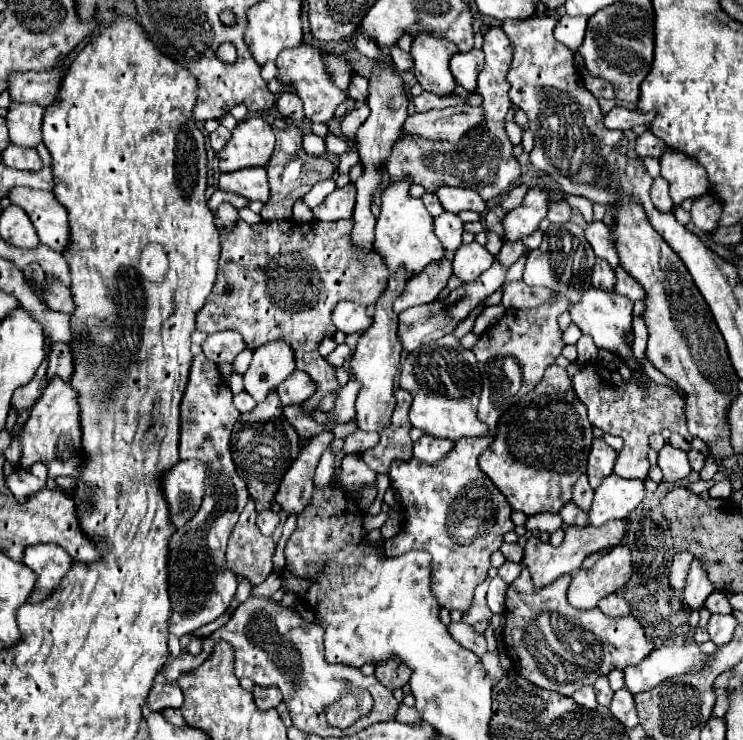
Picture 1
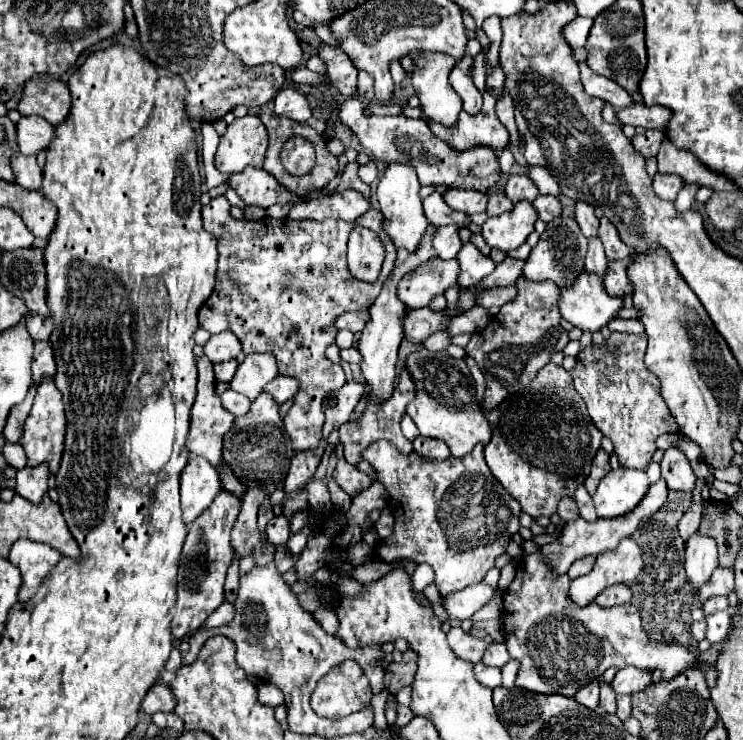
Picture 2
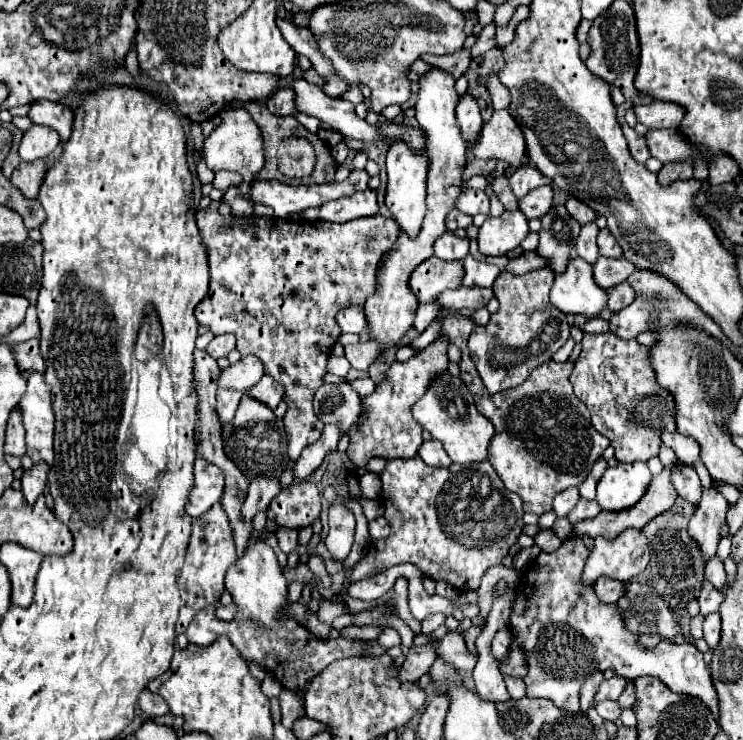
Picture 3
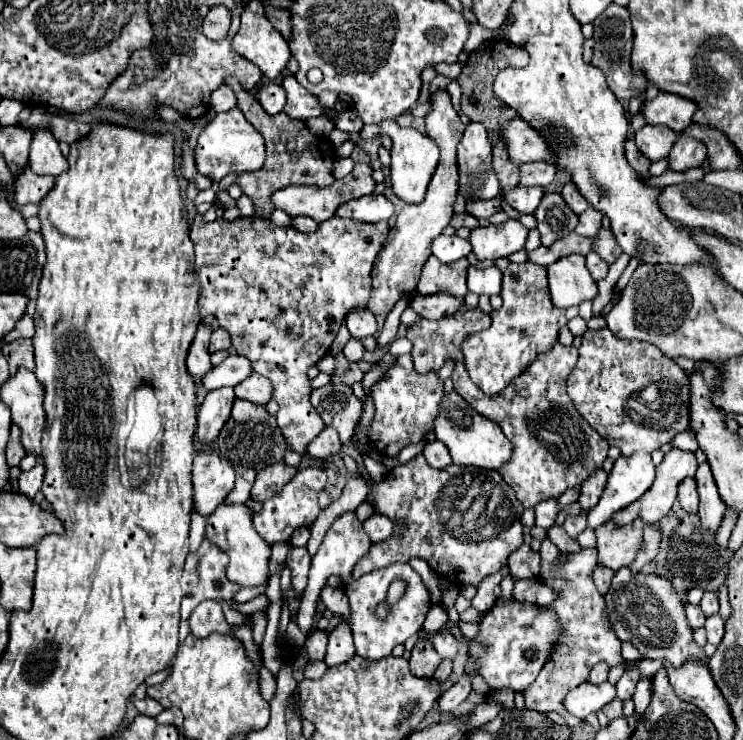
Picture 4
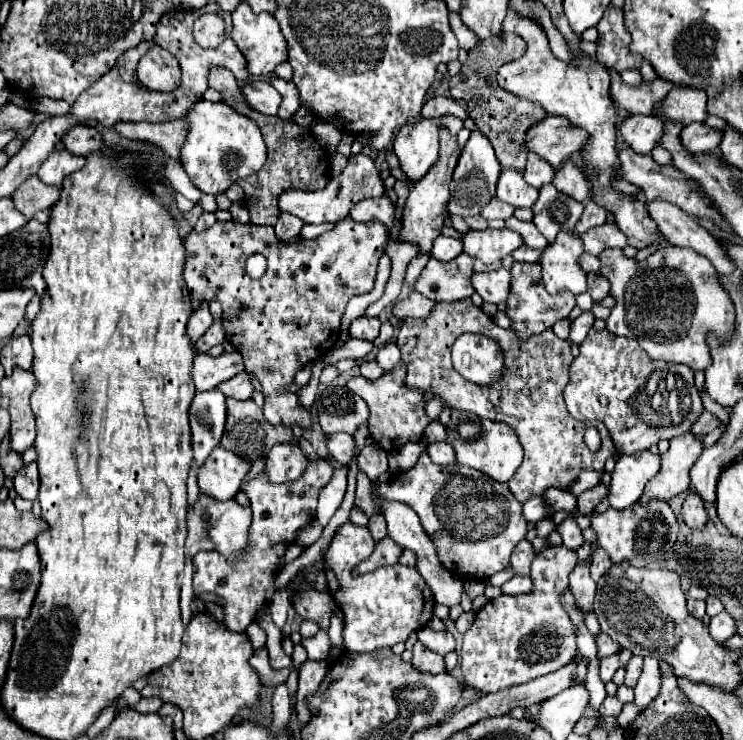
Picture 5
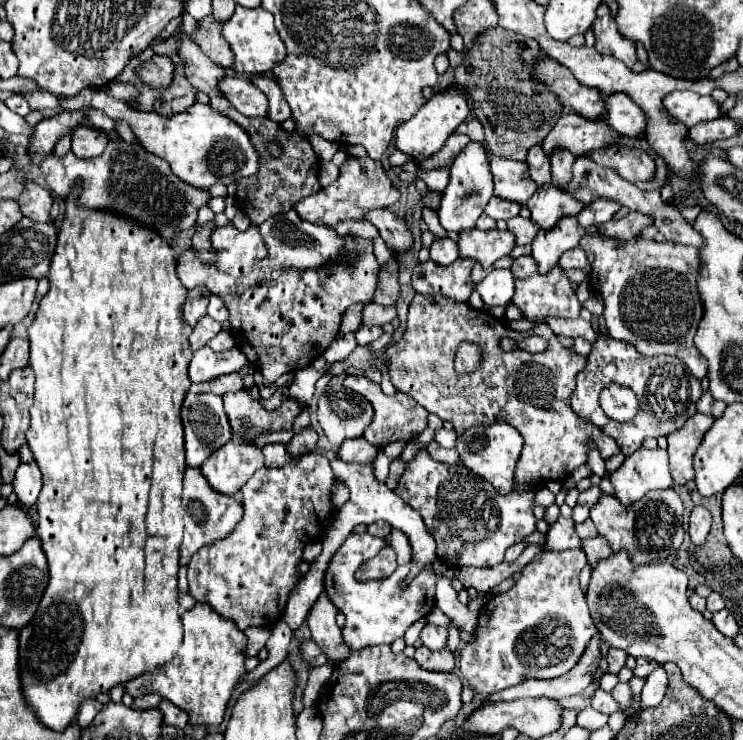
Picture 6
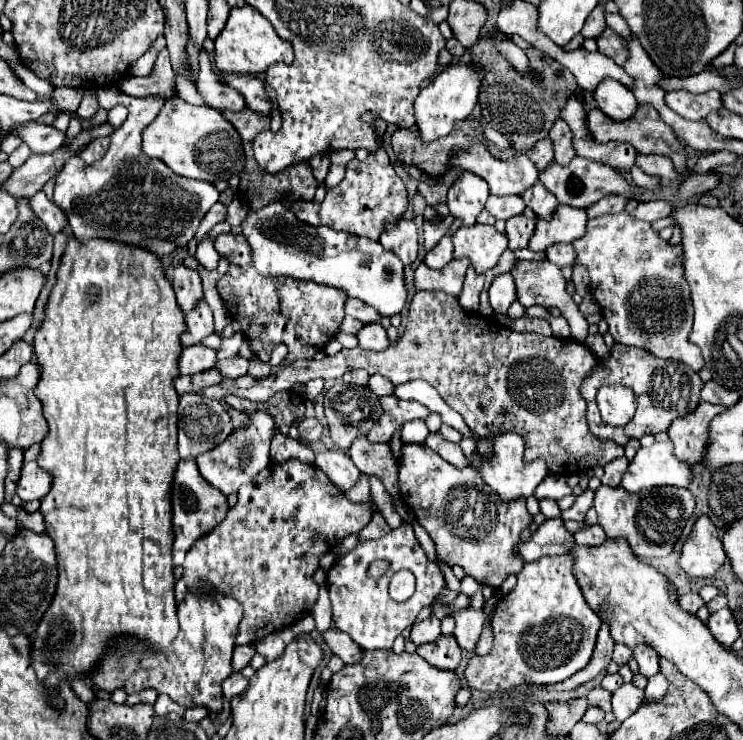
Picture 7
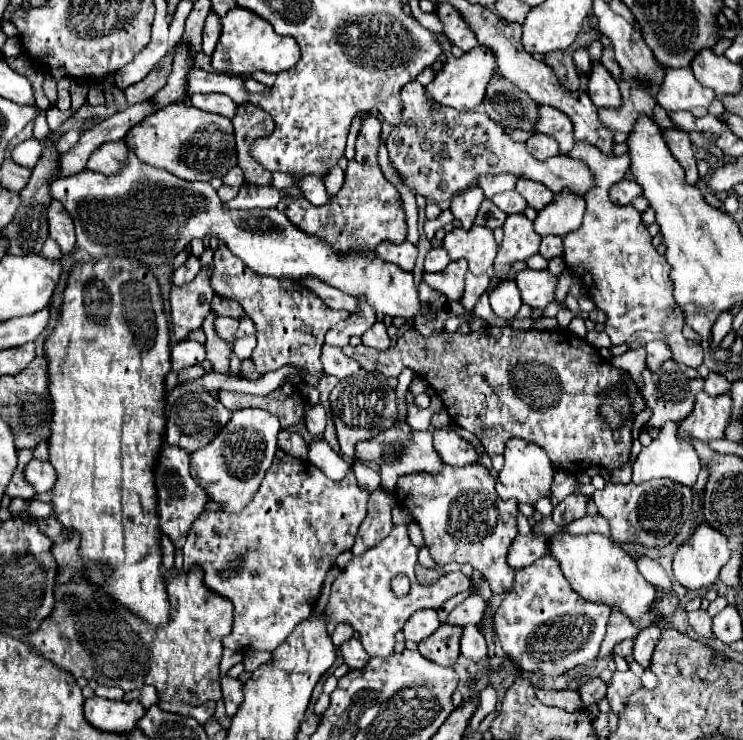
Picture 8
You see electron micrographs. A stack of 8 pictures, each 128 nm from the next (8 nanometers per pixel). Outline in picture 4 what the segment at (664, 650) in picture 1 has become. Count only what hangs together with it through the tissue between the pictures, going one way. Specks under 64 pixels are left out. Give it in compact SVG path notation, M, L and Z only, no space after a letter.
M584 682L566 696L564 706L576 718L586 718L588 714L598 712L602 706L606 706L614 698L616 698L616 686L612 686L610 682L604 682L598 686Z

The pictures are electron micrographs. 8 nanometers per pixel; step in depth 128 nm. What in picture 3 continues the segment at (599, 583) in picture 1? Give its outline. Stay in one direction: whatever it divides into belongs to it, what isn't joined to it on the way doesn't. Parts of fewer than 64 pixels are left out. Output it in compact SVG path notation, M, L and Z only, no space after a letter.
M624 530L624 534L620 534L614 540L596 538L594 550L592 550L590 558L586 560L580 582L584 586L594 586L596 580L602 578L602 576L614 578L614 580L620 580L620 582L628 582L628 580L636 578L638 574L642 574L644 568L648 566L648 562L650 562L650 548L648 548L648 542L646 542L646 538L640 530Z

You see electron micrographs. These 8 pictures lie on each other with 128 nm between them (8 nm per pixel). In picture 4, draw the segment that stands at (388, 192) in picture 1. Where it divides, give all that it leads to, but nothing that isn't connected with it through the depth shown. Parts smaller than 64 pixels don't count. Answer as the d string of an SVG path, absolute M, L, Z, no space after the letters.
M382 121L378 124L365 124L360 131L360 138L363 140L372 139L380 134L387 134L392 142L392 162L390 162L390 182L392 182L392 192L402 198L406 204L420 204L424 200L428 182L438 166L438 148L436 142L420 134L414 128L400 128L395 121Z

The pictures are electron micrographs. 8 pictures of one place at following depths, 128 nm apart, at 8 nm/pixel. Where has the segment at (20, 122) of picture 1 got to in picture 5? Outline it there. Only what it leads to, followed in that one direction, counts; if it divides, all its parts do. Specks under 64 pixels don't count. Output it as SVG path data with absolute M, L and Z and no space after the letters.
M52 150L52 154L48 154L48 158L42 162L40 170L38 170L38 178L46 184L56 184L60 186L62 180L80 170L80 166L84 166L84 158L76 156L68 150Z

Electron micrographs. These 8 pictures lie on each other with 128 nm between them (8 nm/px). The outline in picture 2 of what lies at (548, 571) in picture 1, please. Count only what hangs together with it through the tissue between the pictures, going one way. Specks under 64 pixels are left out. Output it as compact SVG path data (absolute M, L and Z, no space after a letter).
M660 478L658 482L650 484L650 490L648 490L648 494L644 496L644 502L640 502L640 506L636 506L636 510L632 510L632 514L624 514L624 518L612 518L612 520L586 522L584 518L578 518L578 520L566 522L566 524L564 524L564 530L562 530L562 536L560 536L558 540L550 542L550 544L540 546L538 552L542 554L544 562L548 562L548 566L550 566L554 572L566 574L568 568L570 568L576 560L582 560L584 556L598 556L598 554L604 554L604 552L608 552L608 550L614 550L622 538L632 536L634 530L638 528L638 524L642 522L642 518L648 518L648 516L654 514L660 506L664 506L666 494L668 494L666 482Z

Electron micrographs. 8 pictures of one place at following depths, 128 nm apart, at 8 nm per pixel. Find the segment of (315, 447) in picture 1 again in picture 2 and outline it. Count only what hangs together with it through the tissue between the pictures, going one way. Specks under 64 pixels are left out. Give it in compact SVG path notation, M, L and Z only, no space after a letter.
M322 438L322 442L316 448L296 452L296 456L292 458L288 476L284 480L284 492L296 492L310 482L310 478L314 476L318 464L320 464L324 448L326 448L326 440Z

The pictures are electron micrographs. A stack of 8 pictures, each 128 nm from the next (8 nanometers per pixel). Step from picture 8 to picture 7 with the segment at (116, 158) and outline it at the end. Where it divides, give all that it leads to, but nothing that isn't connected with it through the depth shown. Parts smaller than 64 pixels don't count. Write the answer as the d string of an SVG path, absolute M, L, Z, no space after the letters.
M96 138L96 140L88 142L84 148L80 148L80 150L78 150L78 156L80 156L86 164L92 164L92 162L100 160L100 158L106 154L108 144L110 144L108 138Z

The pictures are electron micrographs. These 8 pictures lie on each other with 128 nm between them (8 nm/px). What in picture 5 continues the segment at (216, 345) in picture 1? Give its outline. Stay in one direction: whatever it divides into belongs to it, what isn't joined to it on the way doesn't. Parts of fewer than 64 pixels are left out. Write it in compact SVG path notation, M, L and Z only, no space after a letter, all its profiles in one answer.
M214 322L210 328L208 328L208 332L196 342L196 348L200 350L200 352L208 352L212 346L216 346L216 344L222 344L226 340L226 334L224 334L224 328L222 328L222 322Z

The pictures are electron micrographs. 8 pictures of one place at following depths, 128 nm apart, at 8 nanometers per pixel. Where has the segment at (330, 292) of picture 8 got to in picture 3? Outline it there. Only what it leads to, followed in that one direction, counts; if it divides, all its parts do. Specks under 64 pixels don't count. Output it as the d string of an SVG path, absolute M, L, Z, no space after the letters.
M472 286L472 288L456 288L456 290L446 290L444 294L438 296L440 308L470 308L470 310L480 310L486 308L486 304L494 298L492 288L484 290L482 286Z

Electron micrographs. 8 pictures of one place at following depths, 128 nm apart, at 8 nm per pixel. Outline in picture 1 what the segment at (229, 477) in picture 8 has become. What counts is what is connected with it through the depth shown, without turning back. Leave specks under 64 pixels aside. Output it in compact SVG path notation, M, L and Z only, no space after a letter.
M180 460L160 478L170 518L176 528L182 528L200 508L204 496L206 470L200 460Z

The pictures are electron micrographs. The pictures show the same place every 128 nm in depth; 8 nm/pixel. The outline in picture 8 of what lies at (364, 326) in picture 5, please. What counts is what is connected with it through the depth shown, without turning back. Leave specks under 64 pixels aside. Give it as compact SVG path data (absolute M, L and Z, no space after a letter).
M382 320L374 322L370 330L366 330L366 334L362 336L362 344L376 348L376 350L386 350L390 346L390 338L386 334L386 324Z

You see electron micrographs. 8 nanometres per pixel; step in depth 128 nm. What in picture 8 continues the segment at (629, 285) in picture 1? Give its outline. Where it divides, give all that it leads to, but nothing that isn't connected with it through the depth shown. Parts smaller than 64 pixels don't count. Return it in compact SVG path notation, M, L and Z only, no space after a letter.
M546 236L546 238L542 238L540 254L542 254L546 260L552 260L552 258L562 256L562 254L564 254L562 238L560 238L560 236Z

